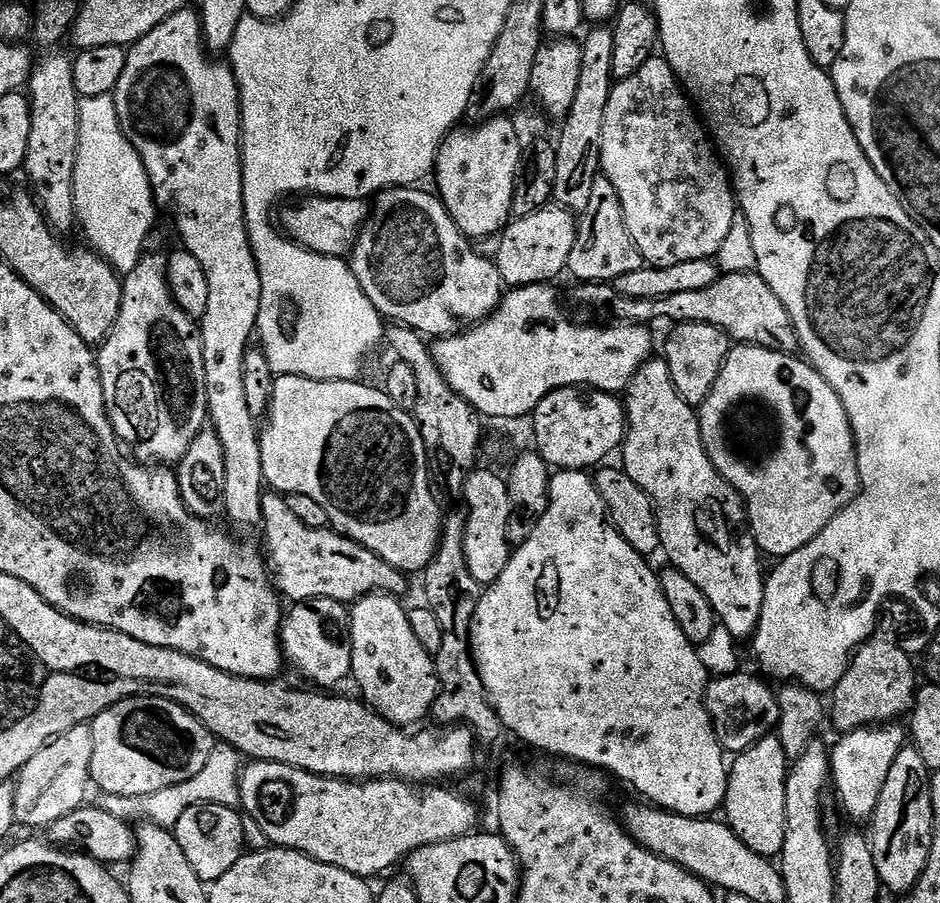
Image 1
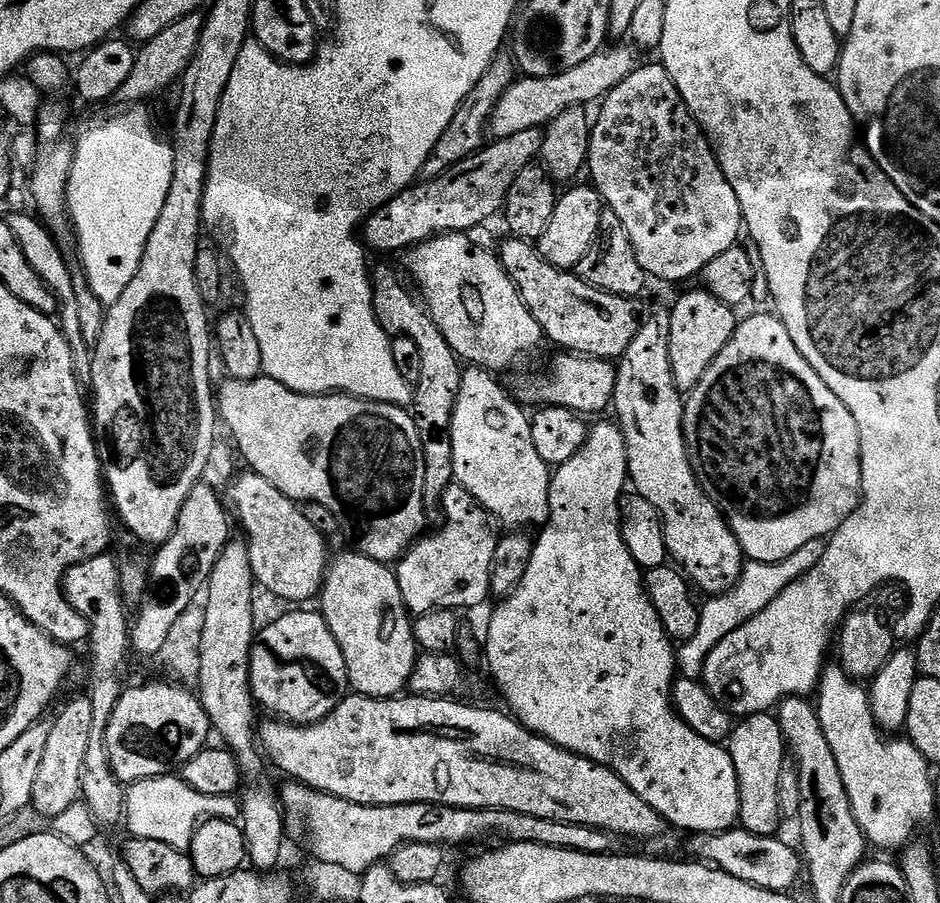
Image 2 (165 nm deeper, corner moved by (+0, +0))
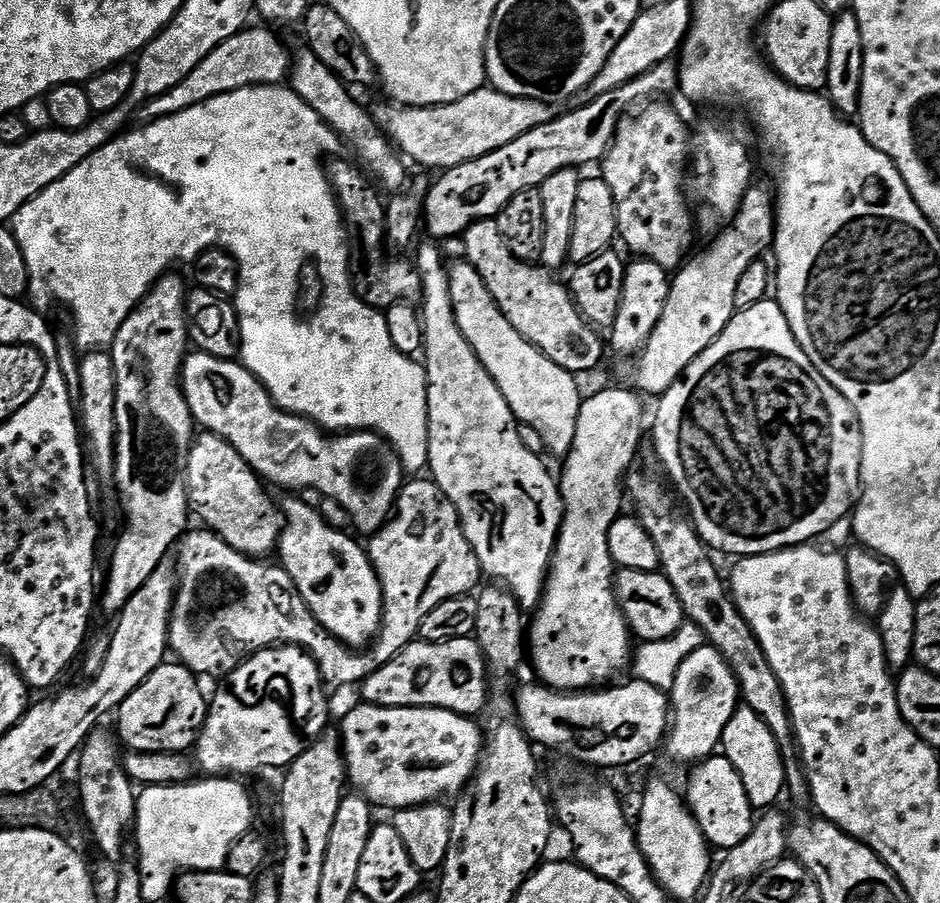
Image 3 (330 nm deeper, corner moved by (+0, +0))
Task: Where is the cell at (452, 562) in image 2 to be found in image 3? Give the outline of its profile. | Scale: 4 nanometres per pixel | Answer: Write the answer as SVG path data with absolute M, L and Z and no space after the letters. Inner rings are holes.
M424 478L409 479L400 489L400 497L396 499L396 507L388 517L387 524L371 533L369 540L372 541L366 544L368 560L378 574L384 595L384 617L380 623L380 632L367 650L353 650L347 644L342 644L336 636L331 636L313 618L302 597L293 590L292 580L283 567L275 563L268 564L272 562L260 558L244 556L215 532L203 530L189 531L178 548L178 591L176 602L172 605L168 642L171 651L180 655L177 656L179 663L200 678L227 678L242 661L249 660L254 653L277 645L294 644L316 659L316 665L329 689L344 688L347 684L359 685L370 674L386 666L386 662L393 660L419 637L422 618L426 618L426 614L430 614L438 602L467 596L482 580L480 563L466 538L458 510L435 482L428 478L420 479Z

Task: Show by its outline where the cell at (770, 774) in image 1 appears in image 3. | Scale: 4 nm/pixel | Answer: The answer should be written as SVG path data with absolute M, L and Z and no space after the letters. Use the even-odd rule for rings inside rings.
M741 706L732 715L730 722L726 722L722 755L732 763L734 770L738 770L738 778L742 778L746 798L750 798L753 809L771 809L775 805L772 803L780 795L782 797L785 795L784 756L774 734L770 734L770 726L766 726L766 722L762 722L762 718L754 714L754 710Z

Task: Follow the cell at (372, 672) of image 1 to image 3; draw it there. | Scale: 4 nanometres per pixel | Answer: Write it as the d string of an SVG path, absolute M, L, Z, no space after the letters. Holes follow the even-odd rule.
M302 498L288 500L282 504L282 519L285 523L278 545L279 563L292 580L295 592L306 602L309 612L331 636L339 638L353 650L371 645L380 632L380 623L384 617L384 595L378 574L368 560L367 551L356 540L351 540L347 531L332 528L319 511L312 508Z

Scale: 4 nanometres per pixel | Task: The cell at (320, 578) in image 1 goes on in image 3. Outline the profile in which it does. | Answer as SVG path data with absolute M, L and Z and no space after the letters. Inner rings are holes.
M204 432L197 435L192 442L190 458L188 459L188 503L191 511L196 512L205 520L207 527L216 535L234 546L244 556L253 558L268 558L268 556L277 551L280 543L280 534L284 530L285 523L282 519L281 509L278 504L268 497L269 489L265 481L257 476L252 467L230 446L221 436L216 436L212 432Z

